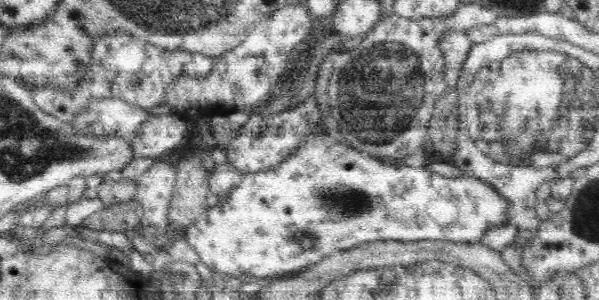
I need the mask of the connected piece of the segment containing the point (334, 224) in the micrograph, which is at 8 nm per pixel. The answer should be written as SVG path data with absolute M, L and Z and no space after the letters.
M314 133L308 139L304 139L288 157L284 157L278 165L256 173L243 174L240 185L236 185L228 197L219 200L218 203L209 207L209 209L200 215L192 225L187 226L185 240L198 253L202 263L208 265L214 272L226 273L228 281L235 280L243 273L250 273L254 277L270 277L284 278L286 273L300 273L302 269L316 265L320 259L332 255L332 253L343 252L344 250L358 247L360 244L368 244L369 242L396 240L396 241L420 241L420 239L439 239L440 241L455 241L456 243L478 243L481 241L482 233L492 227L492 225L504 224L507 216L506 200L492 188L492 186L476 179L472 176L465 176L460 178L448 178L432 172L427 167L413 167L405 163L380 163L380 159L372 159L372 156L366 155L361 151L348 147L348 145L338 143L338 140L332 139L330 135L324 133Z

